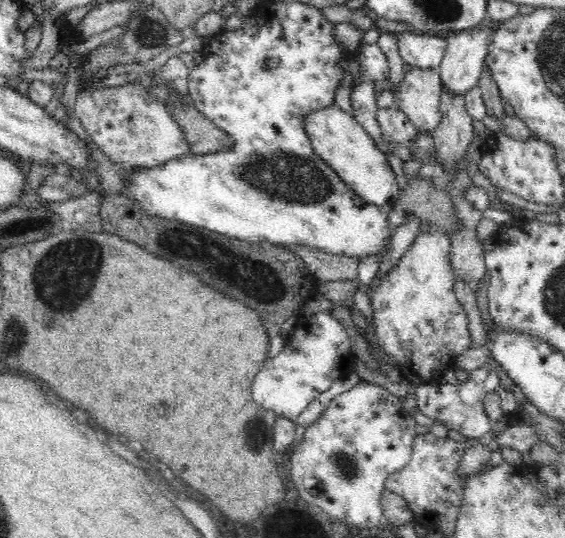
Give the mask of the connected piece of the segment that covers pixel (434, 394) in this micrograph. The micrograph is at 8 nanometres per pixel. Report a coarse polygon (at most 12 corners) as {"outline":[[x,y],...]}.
{"outline":[[487,362],[452,384],[415,384],[417,408],[466,438],[493,428],[484,397],[500,387]]}

